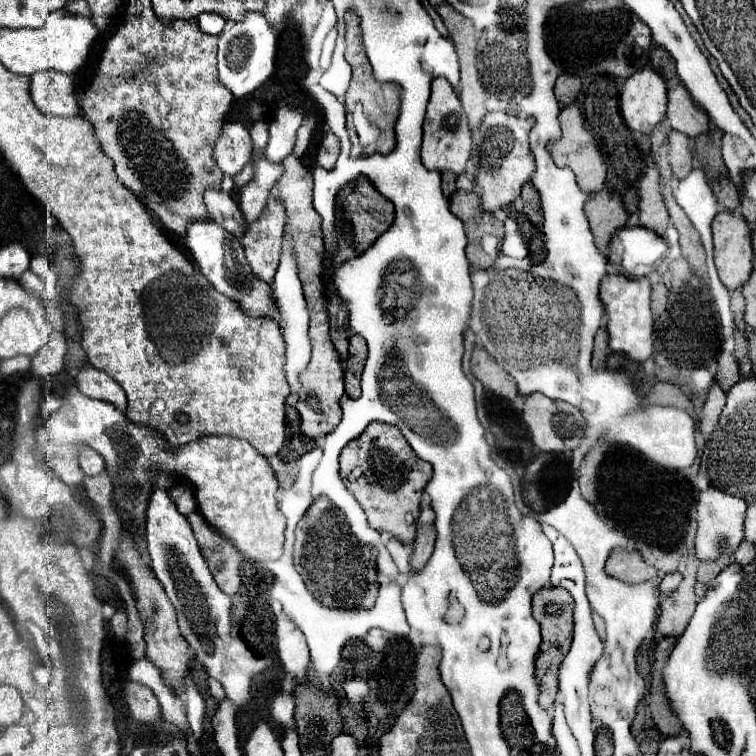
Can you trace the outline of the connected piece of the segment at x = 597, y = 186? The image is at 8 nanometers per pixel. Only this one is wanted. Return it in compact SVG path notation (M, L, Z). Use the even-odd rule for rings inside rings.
M568 105L562 109L560 113L560 127L562 127L562 137L554 143L548 143L548 149L556 161L558 167L570 167L576 175L576 181L578 181L578 187L592 195L592 193L598 193L604 189L604 179L606 179L606 167L604 167L604 159L598 151L598 147L594 145L594 139L590 135L590 131L584 127L584 119L578 111L576 105Z

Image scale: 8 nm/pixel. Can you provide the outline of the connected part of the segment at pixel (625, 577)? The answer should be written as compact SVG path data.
M618 547L610 553L610 557L606 561L606 573L610 573L610 577L620 579L630 585L650 581L658 575L658 571L642 559L638 549L622 549L622 547Z

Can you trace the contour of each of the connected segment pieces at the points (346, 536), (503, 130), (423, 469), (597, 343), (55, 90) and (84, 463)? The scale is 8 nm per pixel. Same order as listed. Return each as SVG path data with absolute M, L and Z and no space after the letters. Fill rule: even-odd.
M326 497L316 499L296 527L294 565L304 577L306 587L324 605L370 609L376 603L380 591L376 581L376 549L356 541L344 515Z
M488 113L478 129L480 137L472 153L476 167L476 185L480 187L480 207L486 213L494 213L514 203L520 195L524 183L530 181L536 165L534 155L528 145L528 133L534 125L534 119L520 119L506 113Z
M370 423L366 431L356 437L340 457L340 475L346 481L346 487L362 509L366 511L368 523L378 531L388 531L398 537L402 543L412 543L416 533L416 521L420 515L420 497L428 481L432 479L432 465L418 459L398 427L388 423ZM362 467L362 477L350 479L350 473Z
M600 329L596 333L596 339L594 339L594 351L592 351L592 367L594 369L600 369L604 365L604 359L606 355L610 353L608 349L608 337L606 337L606 331Z
M46 71L36 73L30 81L30 95L40 111L62 117L80 115L74 95L74 79L70 75Z
M86 447L80 451L80 467L82 467L84 475L90 475L90 477L94 477L94 475L98 475L106 469L104 459L98 453L94 453L92 449L86 449Z

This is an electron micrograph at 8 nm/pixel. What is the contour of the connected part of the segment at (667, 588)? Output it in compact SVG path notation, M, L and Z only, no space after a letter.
M674 573L674 575L664 575L662 583L660 583L660 593L662 595L668 595L670 591L674 591L678 587L678 583L682 581L682 575L680 573Z

